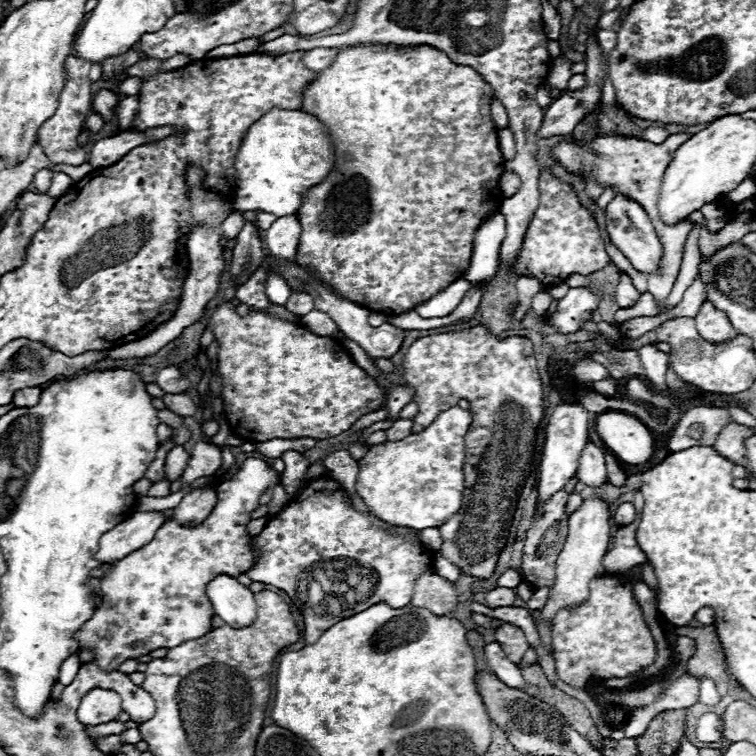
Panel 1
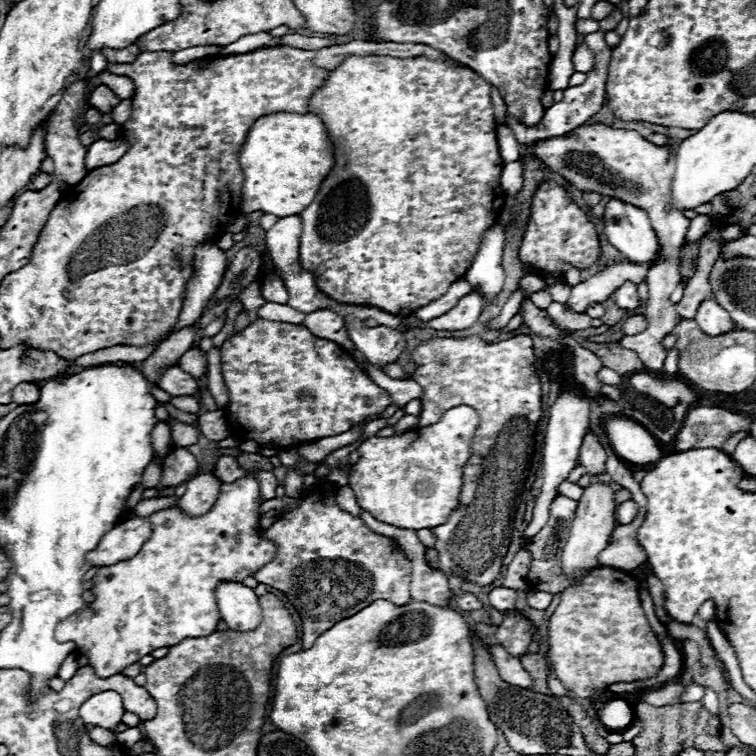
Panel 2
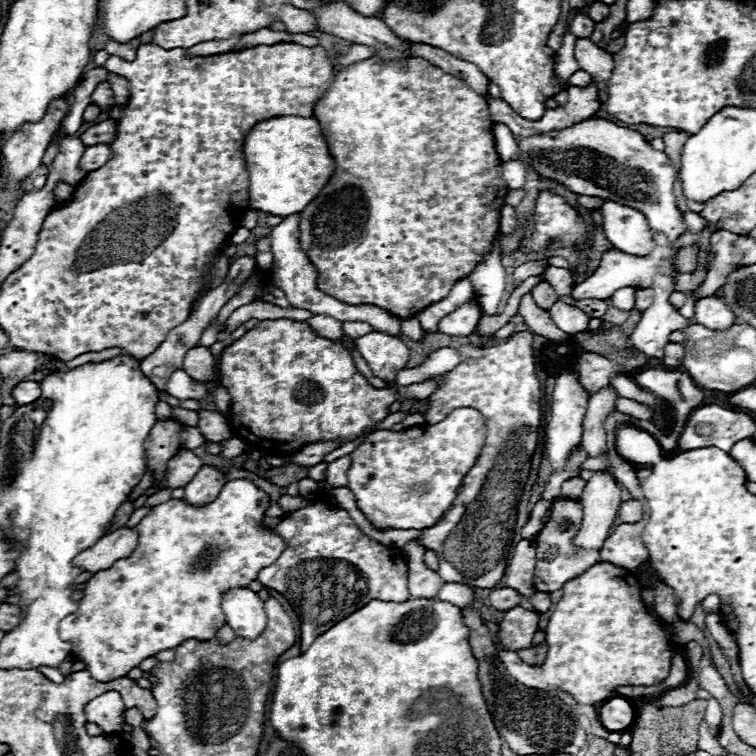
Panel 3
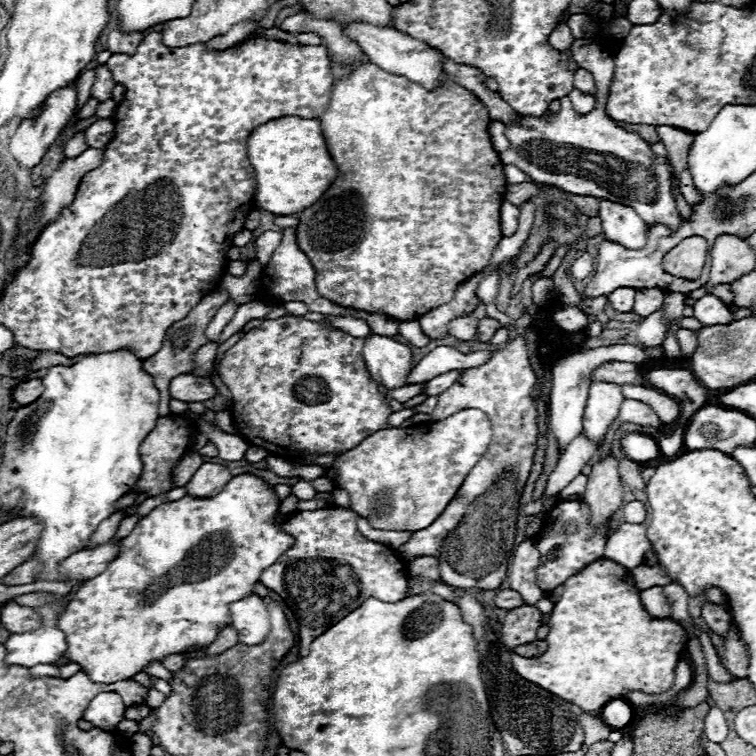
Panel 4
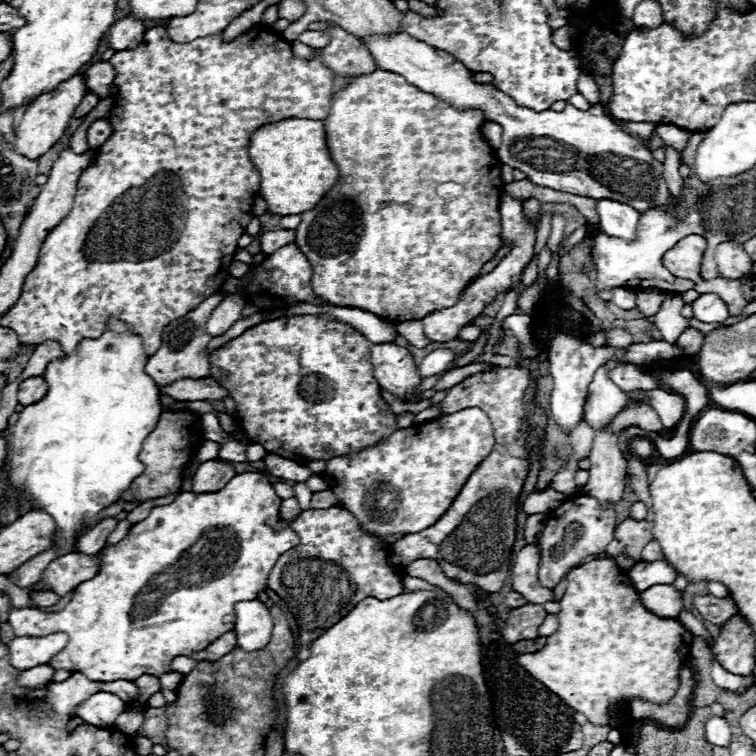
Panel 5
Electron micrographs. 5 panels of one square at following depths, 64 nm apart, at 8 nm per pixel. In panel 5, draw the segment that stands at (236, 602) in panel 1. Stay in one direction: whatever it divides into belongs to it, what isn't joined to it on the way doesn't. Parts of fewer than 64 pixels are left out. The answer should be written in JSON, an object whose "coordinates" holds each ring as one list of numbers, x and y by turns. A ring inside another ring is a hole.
{"coordinates":[[258,598,242,600,234,604,234,632,238,646,244,650,258,650,270,642,272,636,272,618,264,602]]}

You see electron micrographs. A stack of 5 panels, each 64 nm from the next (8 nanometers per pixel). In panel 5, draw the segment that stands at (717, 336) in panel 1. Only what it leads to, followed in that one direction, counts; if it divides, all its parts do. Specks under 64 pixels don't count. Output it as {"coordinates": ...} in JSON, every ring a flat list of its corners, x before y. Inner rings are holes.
{"coordinates":[[700,294,700,298,692,302,692,308,694,308,694,318,706,324,724,322,726,318,730,318,726,304,716,294]]}

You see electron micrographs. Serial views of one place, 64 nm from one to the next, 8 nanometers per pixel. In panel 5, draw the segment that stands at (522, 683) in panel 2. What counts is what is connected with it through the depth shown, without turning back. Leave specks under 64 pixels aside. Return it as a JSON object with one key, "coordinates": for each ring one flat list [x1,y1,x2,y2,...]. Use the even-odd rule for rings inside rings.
{"coordinates":[[600,558,574,568,568,574,568,588,562,596,558,618,558,630,548,636,546,646,534,654,520,654,518,664,548,690,558,694,568,706,582,712,594,724,610,724,616,706,630,704,632,698,650,702,668,702,678,690,678,672,684,658,690,654,694,636,678,622,670,618,658,618,650,614,632,586,628,572,618,568,612,558]]}

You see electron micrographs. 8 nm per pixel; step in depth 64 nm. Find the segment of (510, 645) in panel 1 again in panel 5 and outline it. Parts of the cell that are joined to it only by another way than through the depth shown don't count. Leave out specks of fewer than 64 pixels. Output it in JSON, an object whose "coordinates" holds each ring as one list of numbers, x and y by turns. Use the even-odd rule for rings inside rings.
{"coordinates":[[526,604,514,608,508,614,506,628,502,630,502,638,508,644,516,644,520,640,534,640,538,638,538,626,544,622,546,610,540,604]]}

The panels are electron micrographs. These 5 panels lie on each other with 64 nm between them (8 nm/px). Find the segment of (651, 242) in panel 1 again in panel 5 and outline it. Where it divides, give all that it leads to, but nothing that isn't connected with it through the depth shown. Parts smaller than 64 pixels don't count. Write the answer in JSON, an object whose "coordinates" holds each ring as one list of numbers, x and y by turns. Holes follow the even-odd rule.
{"coordinates":[[598,200,596,210,600,216,600,228,604,234,612,238,622,238,626,242,636,238,640,214,632,206,620,204,614,200]]}

